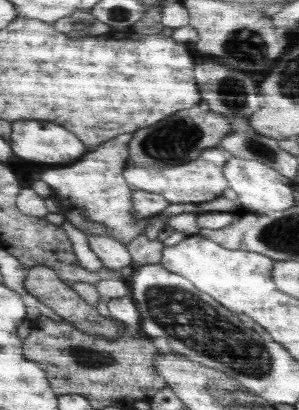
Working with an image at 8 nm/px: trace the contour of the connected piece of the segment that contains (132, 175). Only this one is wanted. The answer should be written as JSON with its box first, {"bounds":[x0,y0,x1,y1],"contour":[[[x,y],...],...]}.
{"bounds":[123,146,232,203],"contour":[[[221,146],[208,148],[199,155],[197,160],[182,163],[179,164],[179,166],[171,166],[171,168],[151,168],[151,166],[133,166],[133,168],[131,168],[131,166],[129,166],[129,168],[123,172],[123,177],[129,188],[133,191],[144,190],[154,192],[160,194],[170,203],[200,203],[220,197],[223,195],[223,190],[229,188],[228,180],[223,175],[223,166],[225,166],[232,157],[232,154]]]}

